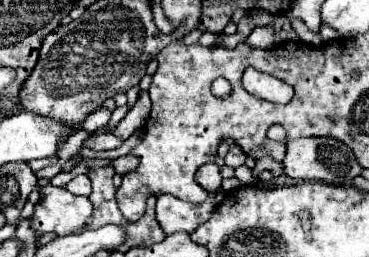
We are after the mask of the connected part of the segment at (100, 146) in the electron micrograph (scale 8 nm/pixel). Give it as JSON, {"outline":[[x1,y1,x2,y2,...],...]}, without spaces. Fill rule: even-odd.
{"outline":[[109,132,109,134,95,134,95,136,89,136,89,138,85,140,85,144,87,144,87,148,99,152,99,150,117,148,117,146,121,146,123,142,121,142,119,138,115,138,115,134]]}

